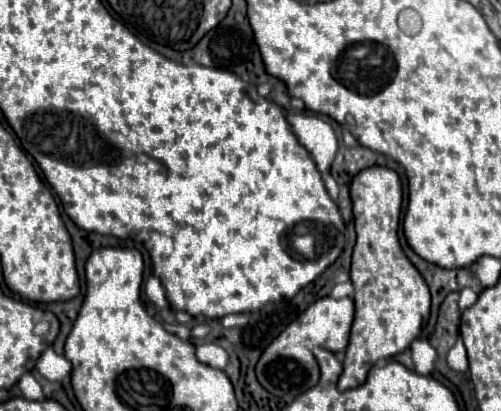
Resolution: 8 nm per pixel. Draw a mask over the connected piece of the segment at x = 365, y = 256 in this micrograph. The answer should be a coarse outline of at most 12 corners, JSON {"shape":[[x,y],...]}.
{"shape":[[400,176],[352,180],[356,316],[338,390],[408,350],[430,290],[402,252]]}

